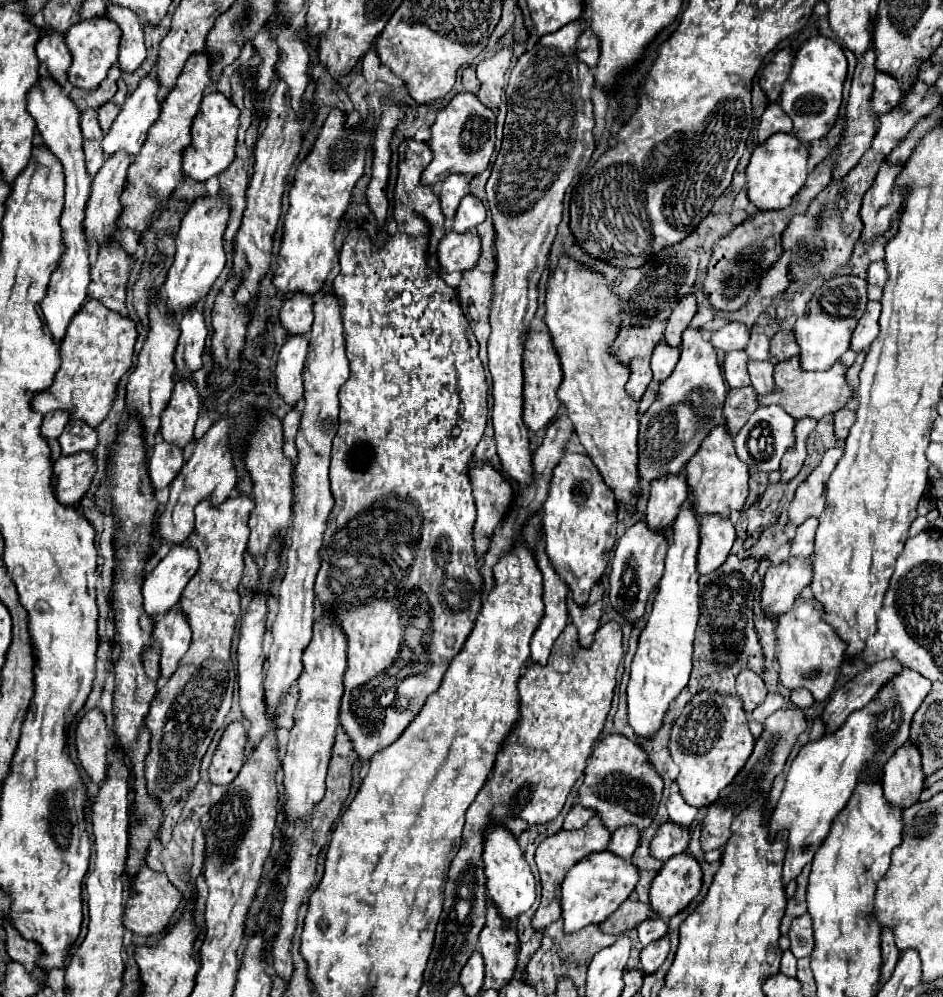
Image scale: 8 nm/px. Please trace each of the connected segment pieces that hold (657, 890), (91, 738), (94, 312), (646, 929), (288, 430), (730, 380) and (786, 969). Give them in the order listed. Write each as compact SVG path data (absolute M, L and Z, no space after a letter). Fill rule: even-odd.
M684 851L666 861L652 881L650 907L660 917L674 917L690 905L702 887L702 869L694 855Z
M100 709L88 711L76 725L76 749L78 761L94 783L102 783L106 777L108 755L108 725Z
M88 299L74 315L66 337L60 343L62 363L54 375L54 383L48 391L42 391L34 397L32 409L42 415L48 411L64 409L70 413L70 419L82 419L90 427L98 427L112 409L116 387L122 375L132 367L136 337L136 323L130 317L110 311L98 303L98 299Z
M648 919L646 923L640 923L638 927L638 939L642 945L648 945L660 937L664 937L668 931L668 927L664 925L662 919Z
M296 409L288 411L288 415L282 419L282 427L284 427L284 453L294 459L296 457L296 447L294 447L294 437L296 431L300 427L300 413Z
M730 351L730 353L726 353L722 371L724 371L726 383L732 389L750 385L750 375L748 375L748 369L746 369L746 361L748 361L748 355L744 351Z
M784 951L782 955L782 965L780 965L780 971L788 977L794 977L796 975L796 957L792 955L792 951Z

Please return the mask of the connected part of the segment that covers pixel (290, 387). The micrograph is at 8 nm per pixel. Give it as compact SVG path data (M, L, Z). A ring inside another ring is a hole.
M300 335L288 337L280 349L276 363L276 391L288 405L296 405L302 399L302 369L308 353L308 341Z

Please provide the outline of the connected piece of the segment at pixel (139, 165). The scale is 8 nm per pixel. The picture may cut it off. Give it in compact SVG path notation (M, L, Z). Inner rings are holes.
M198 53L188 59L182 75L176 81L176 87L170 91L166 101L162 103L162 111L154 127L148 131L148 139L142 147L142 151L136 155L134 163L128 169L128 181L122 193L122 215L118 219L118 227L128 227L138 233L144 233L150 225L150 219L154 211L160 207L160 203L168 201L170 193L178 185L178 179L182 177L182 151L190 143L190 127L192 119L200 109L202 91L212 85L210 79L210 57L206 53Z

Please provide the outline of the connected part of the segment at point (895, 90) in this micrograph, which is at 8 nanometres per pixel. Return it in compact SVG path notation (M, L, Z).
M878 73L874 79L874 91L872 91L872 111L878 119L886 111L892 111L902 97L902 91L898 87L898 81L886 73Z

